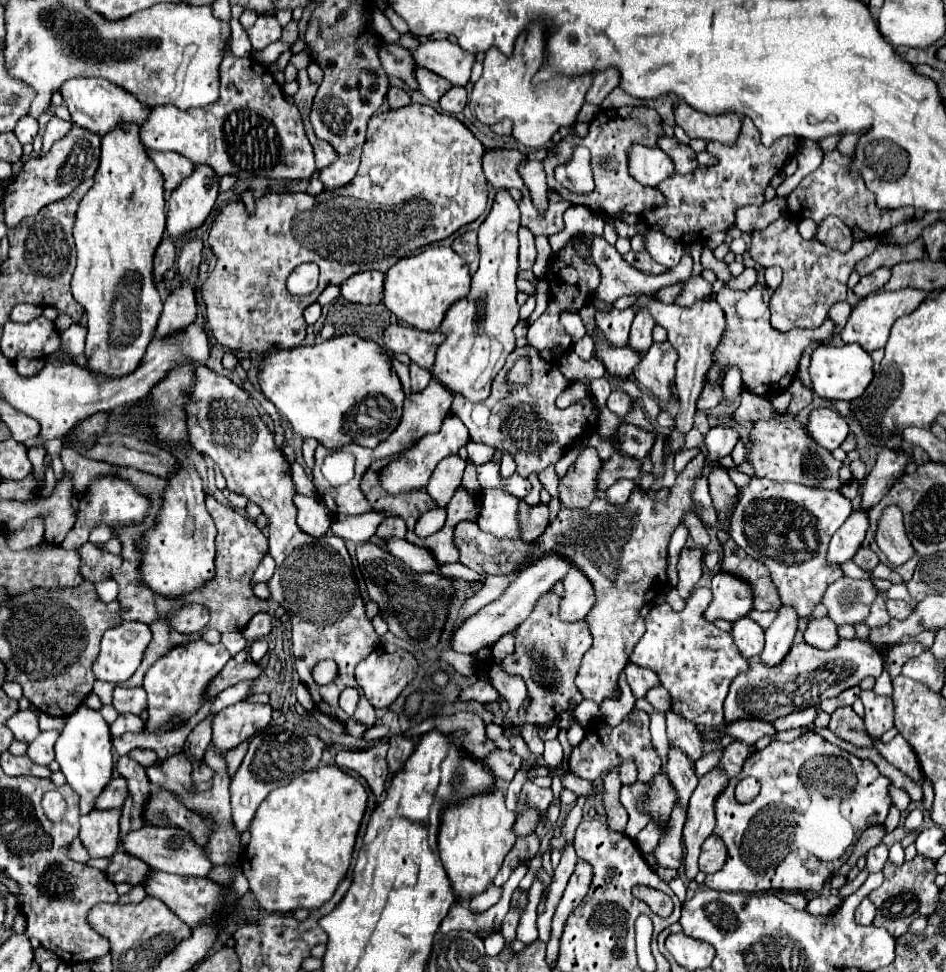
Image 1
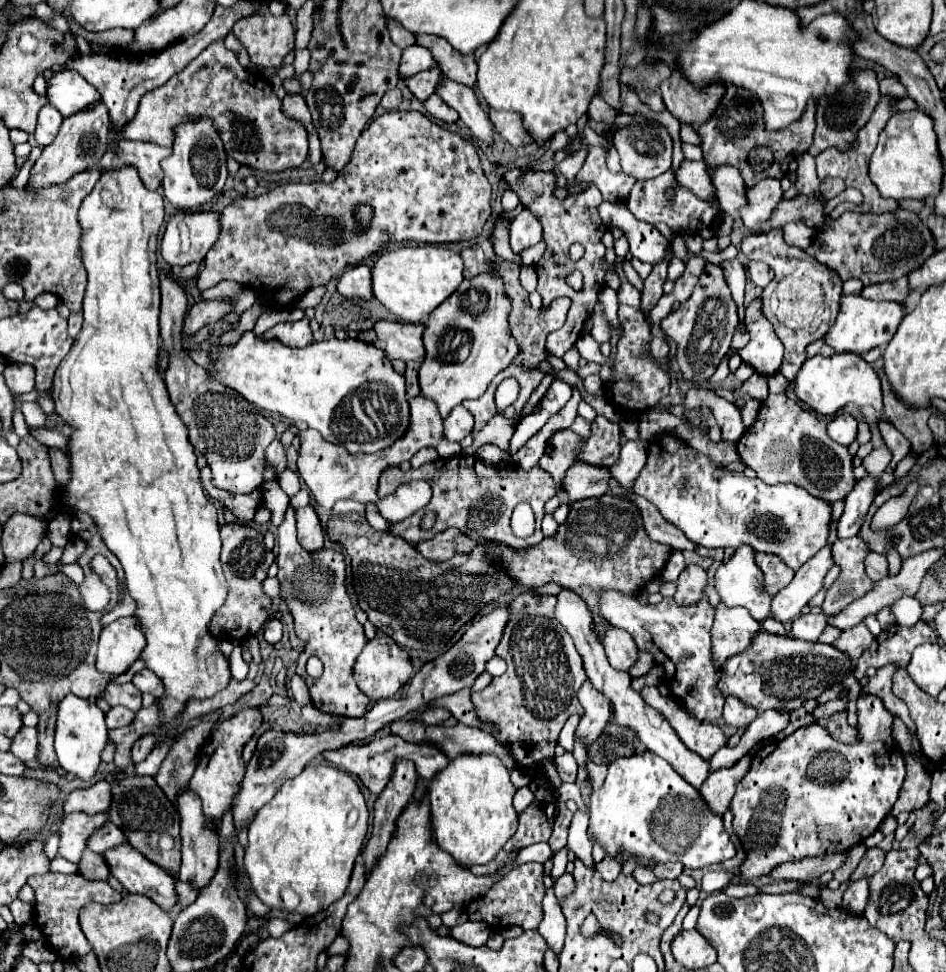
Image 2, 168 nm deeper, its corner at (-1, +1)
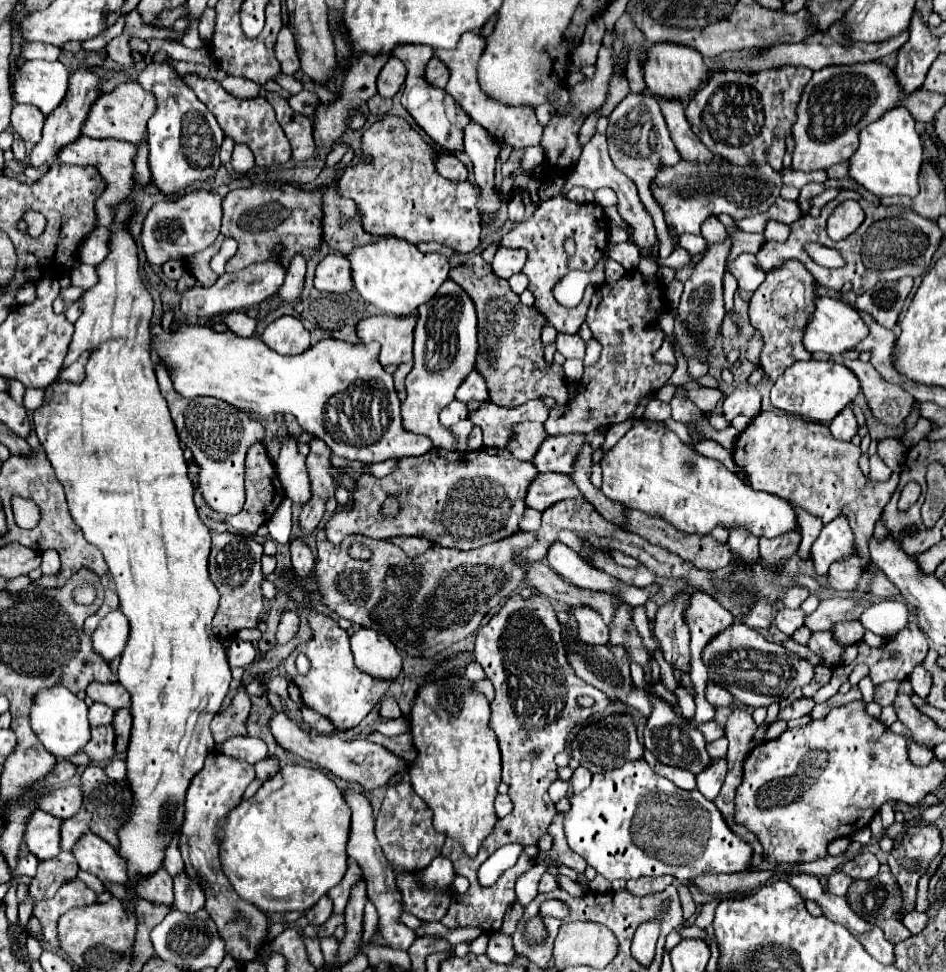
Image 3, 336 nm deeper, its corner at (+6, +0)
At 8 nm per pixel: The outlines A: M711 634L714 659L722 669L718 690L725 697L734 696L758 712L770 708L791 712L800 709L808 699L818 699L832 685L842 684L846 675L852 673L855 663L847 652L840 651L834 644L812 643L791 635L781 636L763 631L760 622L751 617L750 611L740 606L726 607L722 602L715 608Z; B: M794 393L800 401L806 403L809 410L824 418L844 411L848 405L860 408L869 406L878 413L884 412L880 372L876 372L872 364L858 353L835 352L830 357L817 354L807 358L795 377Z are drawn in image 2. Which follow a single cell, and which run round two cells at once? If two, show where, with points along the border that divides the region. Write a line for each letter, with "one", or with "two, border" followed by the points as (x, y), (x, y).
A: two, border (761, 629), (752, 639), (752, 643), (749, 646), (739, 653), (729, 656), (720, 665)
B: one

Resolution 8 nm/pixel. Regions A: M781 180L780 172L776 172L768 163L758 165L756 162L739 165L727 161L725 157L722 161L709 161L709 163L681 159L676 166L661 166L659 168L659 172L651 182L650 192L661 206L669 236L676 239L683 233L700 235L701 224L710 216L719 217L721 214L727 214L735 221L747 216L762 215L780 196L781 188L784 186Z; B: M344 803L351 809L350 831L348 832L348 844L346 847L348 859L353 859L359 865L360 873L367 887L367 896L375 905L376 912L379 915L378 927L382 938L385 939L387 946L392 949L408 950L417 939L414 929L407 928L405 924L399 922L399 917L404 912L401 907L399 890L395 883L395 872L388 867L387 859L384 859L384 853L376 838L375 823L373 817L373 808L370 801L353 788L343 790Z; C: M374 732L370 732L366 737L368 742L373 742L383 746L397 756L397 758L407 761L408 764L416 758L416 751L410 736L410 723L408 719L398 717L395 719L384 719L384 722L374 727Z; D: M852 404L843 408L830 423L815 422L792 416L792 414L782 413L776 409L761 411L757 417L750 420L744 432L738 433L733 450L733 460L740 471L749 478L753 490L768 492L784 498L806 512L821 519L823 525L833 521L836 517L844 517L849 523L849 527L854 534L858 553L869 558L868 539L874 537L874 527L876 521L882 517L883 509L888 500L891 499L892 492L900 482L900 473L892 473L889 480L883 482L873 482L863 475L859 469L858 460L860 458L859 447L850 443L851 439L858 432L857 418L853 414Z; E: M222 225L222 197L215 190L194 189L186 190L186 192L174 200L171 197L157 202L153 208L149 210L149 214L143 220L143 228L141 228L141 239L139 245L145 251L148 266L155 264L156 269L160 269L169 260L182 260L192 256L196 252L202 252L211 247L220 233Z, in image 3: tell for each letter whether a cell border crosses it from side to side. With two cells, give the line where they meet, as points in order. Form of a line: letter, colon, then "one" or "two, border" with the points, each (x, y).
A: one
B: one
C: two, border (375, 731), (387, 736), (403, 732), (409, 733)
D: two, border (828, 423), (827, 426), (833, 436), (839, 440), (847, 440), (849, 442)
E: one

